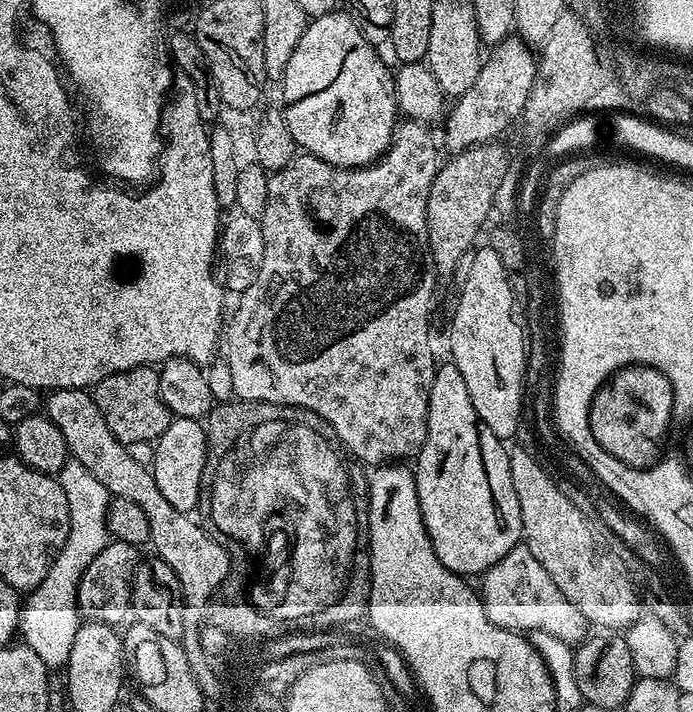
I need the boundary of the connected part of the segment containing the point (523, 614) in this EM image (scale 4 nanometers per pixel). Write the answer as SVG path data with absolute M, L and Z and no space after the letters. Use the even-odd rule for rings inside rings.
M525 546L514 547L510 554L498 558L498 562L483 573L480 582L478 595L484 602L486 618L490 618L494 626L521 634L554 634L554 638L562 638L562 642L573 646L579 645L589 635L590 625L582 611L567 601L550 574Z

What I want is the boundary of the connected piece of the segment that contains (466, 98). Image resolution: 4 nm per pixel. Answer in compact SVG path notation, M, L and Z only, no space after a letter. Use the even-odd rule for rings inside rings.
M509 38L503 40L501 44L495 45L487 53L478 78L474 78L474 86L470 86L470 90L466 90L466 94L455 97L453 104L456 105L453 108L451 105L450 111L443 121L444 144L449 148L448 152L455 154L500 138L500 135L507 130L508 123L511 120L513 123L519 117L523 107L526 106L527 95L530 94L531 86L534 85L536 65L537 57L534 55L533 49L523 39Z

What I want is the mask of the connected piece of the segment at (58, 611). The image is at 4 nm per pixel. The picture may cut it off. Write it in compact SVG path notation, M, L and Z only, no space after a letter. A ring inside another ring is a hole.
M68 459L58 474L62 494L66 494L66 506L70 506L70 526L72 531L67 542L60 547L60 553L52 557L46 578L37 588L27 593L20 610L18 632L23 643L30 646L42 658L49 669L63 669L70 658L70 649L74 647L74 634L78 634L82 617L76 605L78 582L86 574L86 566L102 554L110 542L108 535L108 502L106 486L82 466L82 462Z

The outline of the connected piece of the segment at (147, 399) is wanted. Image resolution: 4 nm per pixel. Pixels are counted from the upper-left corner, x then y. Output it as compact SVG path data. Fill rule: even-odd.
M155 367L131 368L113 376L102 378L91 389L98 410L102 410L102 418L106 418L106 426L123 444L135 446L154 442L170 426L174 418L168 411L166 402L162 402L162 394L158 390L159 371Z

